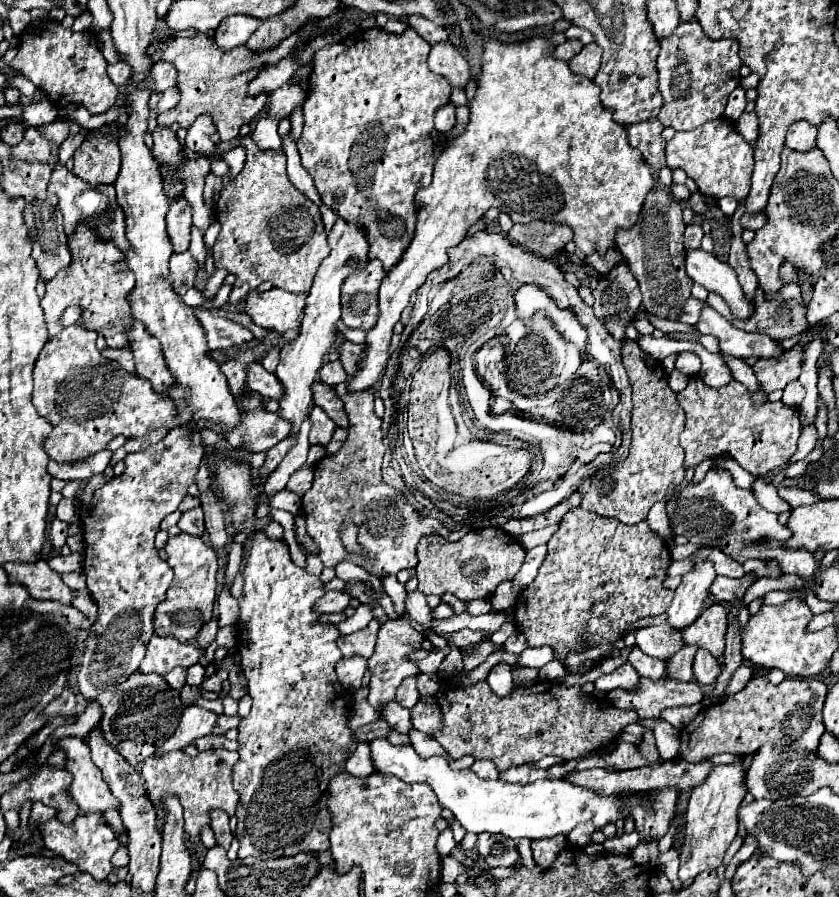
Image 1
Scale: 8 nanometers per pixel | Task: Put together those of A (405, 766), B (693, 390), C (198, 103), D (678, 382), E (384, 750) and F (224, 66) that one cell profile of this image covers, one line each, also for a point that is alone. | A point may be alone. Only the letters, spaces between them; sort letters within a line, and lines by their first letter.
A E
B
C F
D

